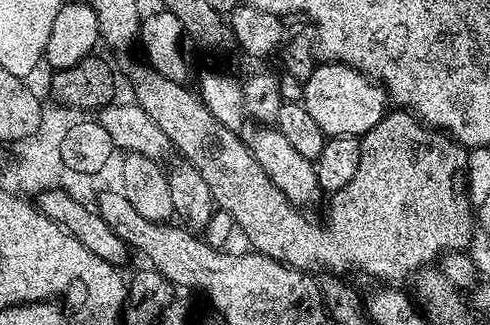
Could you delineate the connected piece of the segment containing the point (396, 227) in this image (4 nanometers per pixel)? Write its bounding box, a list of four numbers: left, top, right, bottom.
[124,61,474,284]

